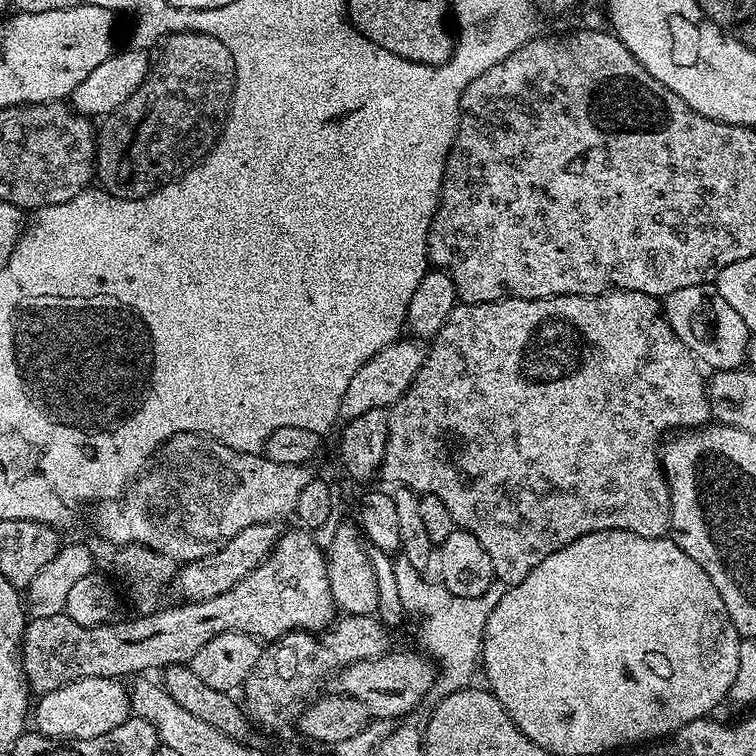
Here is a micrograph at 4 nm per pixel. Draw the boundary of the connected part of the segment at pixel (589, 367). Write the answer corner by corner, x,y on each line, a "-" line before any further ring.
641,292
552,296
548,300
509,298
485,304
457,303
450,318
446,318
442,330
438,330
438,334
432,337
426,359
414,382
388,412
390,430
379,475
385,476
389,485
442,498
457,529
474,534
474,538
482,542
486,554
490,554
496,579
510,586
522,582
522,578
526,578
526,574
530,574
538,562
550,558
554,550
574,542
579,536
594,534
598,530
626,530
642,534
642,538
667,537
672,527
672,503
668,478
662,467
662,441
677,430
691,430
709,423
706,376
700,371
701,365
692,351
668,325
661,301

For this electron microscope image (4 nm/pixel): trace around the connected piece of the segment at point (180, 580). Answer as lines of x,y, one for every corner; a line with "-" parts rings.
276,522
246,526
242,534
234,534
234,538
230,538
226,546
214,550
214,554
206,554
206,558
181,563
175,569
171,587
174,592
176,588
177,594
180,595
179,599
184,602
209,600
218,598
218,594
226,594
226,590
238,586
238,582
246,578
246,574
250,574
272,553
272,548
282,535
280,527
281,525

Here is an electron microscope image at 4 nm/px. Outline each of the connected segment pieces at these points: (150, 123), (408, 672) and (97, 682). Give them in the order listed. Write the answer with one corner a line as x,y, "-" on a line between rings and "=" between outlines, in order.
194,32
173,35
164,45
166,45
165,48
161,50
160,57
157,60
155,57
148,77
144,79
142,86
138,86
138,90
134,90
134,94
130,94
130,98
126,98
126,102
122,102
122,106
118,106
118,110
114,110
108,116
103,117
101,124
104,125
99,125
96,142
95,179
98,181
99,187
109,192
111,196
126,198
127,200
137,200
143,196
149,196
152,192
157,192
163,184
176,180
183,172
190,171
194,165
199,164
204,159
209,150
216,145
216,139
220,136
221,130
224,129
224,123
228,121
228,111
232,105
232,91
236,85
234,58
230,58
230,50
226,50
226,46
222,46
222,42
218,42
218,38
201,36
=
389,650
383,656
373,660
359,660
336,673
334,677
334,683
336,683
335,691
362,702
362,706
366,706
369,717
376,720
399,721
404,718
399,718
399,716
404,716
407,712
414,711
423,702
428,692
430,694
436,687
438,669
425,653
424,656
420,652
395,652
395,650
=
82,678
78,682
70,682
53,692
43,693
34,704
34,728
42,736
50,736
53,740
93,740
102,734
110,734
130,716
130,692
116,678

